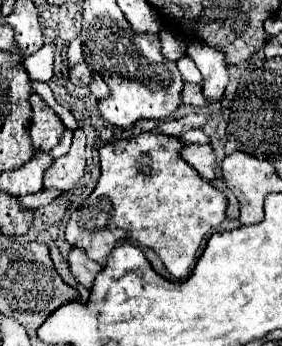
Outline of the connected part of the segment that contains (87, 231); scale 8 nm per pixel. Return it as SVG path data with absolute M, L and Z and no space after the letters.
M157 131L145 135L139 133L129 139L119 139L103 145L99 149L101 177L93 193L83 201L79 209L75 209L75 213L71 213L65 229L67 243L71 247L83 249L89 259L103 261L117 245L117 241L127 237L139 245L153 249L175 279L185 279L195 265L197 249L203 237L223 223L227 199L221 191L211 187L209 181L203 181L191 165L183 161L183 157L179 155L181 147L183 143L177 137L157 135Z

